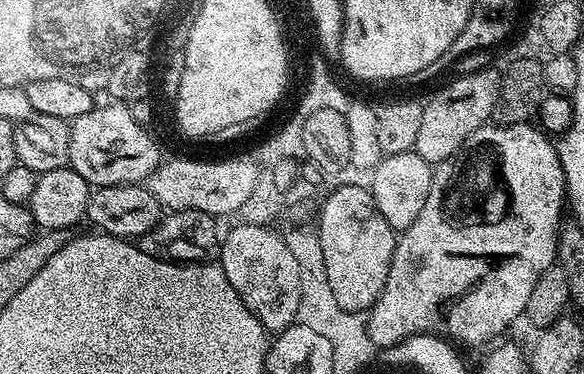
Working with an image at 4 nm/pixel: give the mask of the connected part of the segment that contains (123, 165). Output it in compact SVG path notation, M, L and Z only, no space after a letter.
M109 103L102 109L96 107L90 109L85 115L76 117L70 122L71 142L69 143L69 167L81 175L88 185L98 187L101 185L137 185L146 182L151 172L161 163L159 157L159 145L147 134L144 126L134 121L123 103Z

